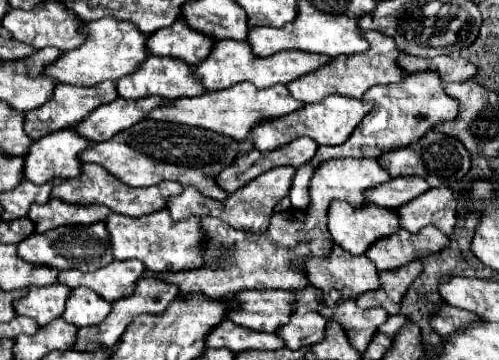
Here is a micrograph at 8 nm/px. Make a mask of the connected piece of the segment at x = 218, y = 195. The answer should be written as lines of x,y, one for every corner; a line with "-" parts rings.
144,119
136,123
132,129
118,133
112,141
92,143
82,155
82,163
98,163
108,169
118,181
130,187
150,187
160,181
178,181
180,185
192,185
200,189
206,197
224,201
228,193
218,187
216,177
222,169
234,163
240,153
248,153
254,149
250,139
234,141
232,137
202,129
188,127
178,123

